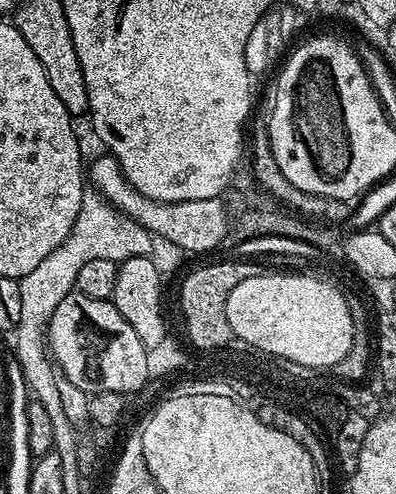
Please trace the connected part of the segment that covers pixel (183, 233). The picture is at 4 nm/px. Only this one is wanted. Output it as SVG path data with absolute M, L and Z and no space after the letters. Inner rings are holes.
M102 153L89 163L89 183L98 191L116 211L126 215L137 225L141 225L149 234L157 238L165 238L175 245L179 245L186 253L192 251L211 251L219 247L229 235L229 215L223 208L223 199L186 199L176 203L162 203L156 199L145 197L123 175L114 155Z

